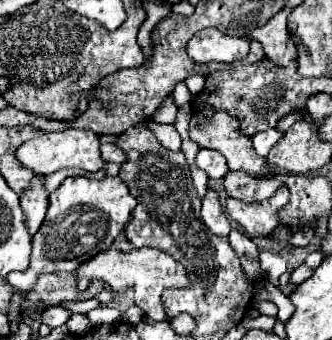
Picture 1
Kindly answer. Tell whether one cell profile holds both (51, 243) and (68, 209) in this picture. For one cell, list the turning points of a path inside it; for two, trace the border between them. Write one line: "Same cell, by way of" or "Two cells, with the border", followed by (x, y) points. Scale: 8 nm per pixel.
Same cell, by way of (60, 226)

